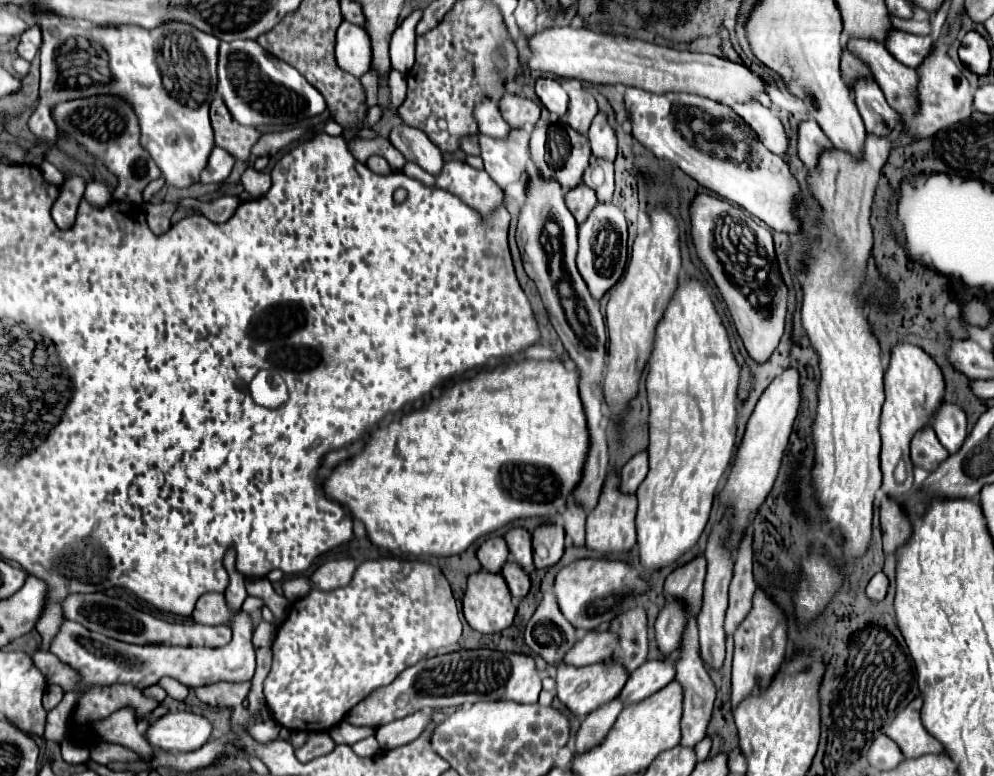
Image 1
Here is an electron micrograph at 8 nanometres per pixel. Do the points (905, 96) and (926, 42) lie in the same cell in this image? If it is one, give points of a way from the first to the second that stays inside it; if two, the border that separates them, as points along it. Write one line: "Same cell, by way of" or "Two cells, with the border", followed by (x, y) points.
Two cells, with the border (882, 42), (885, 49), (897, 61), (900, 61), (907, 67), (916, 69)

